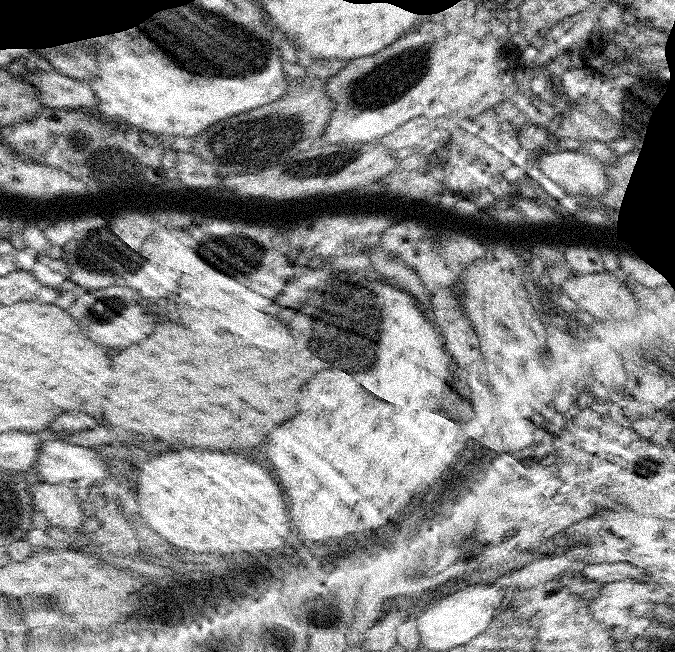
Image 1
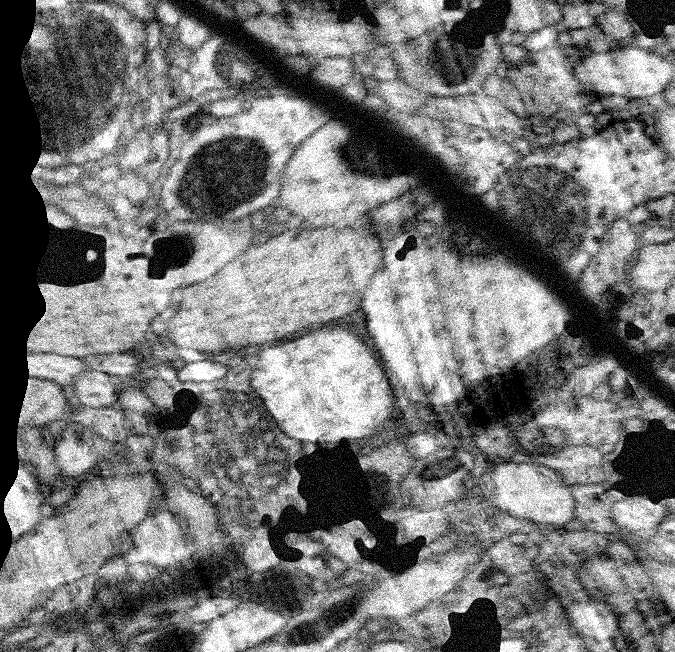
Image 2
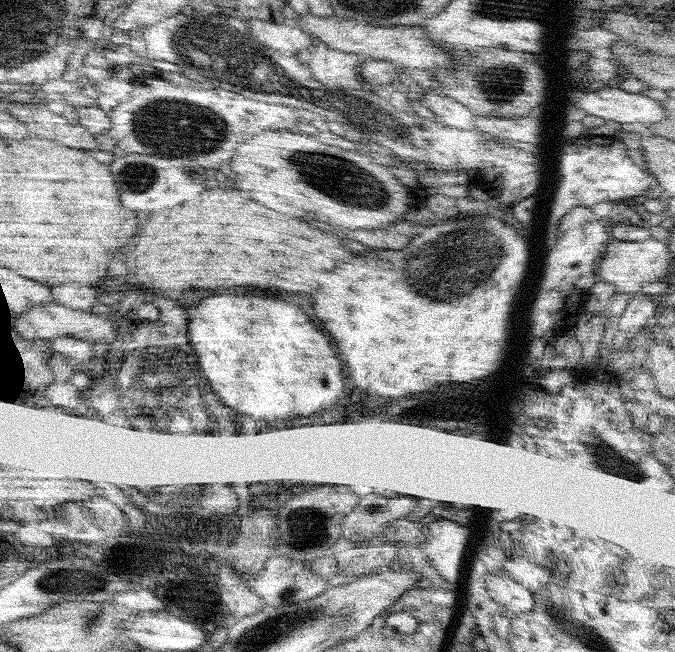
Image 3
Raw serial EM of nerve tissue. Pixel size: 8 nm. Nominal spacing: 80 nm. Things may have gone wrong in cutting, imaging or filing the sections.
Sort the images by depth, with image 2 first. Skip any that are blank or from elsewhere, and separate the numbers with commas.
2, 3, 1

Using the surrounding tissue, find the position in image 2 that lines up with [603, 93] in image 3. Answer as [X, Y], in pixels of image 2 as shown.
[633, 58]

